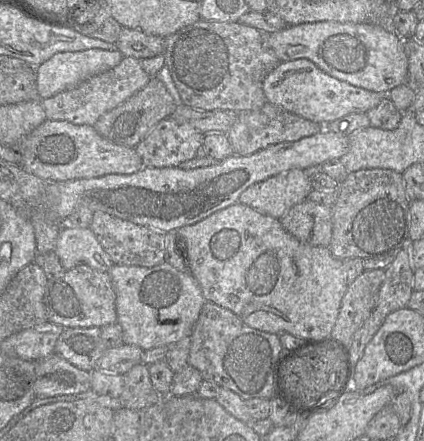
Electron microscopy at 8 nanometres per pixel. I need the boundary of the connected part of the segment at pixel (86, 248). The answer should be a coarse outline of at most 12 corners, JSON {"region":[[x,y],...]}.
{"region":[[62,226],[54,252],[66,271],[114,265],[89,227]]}

